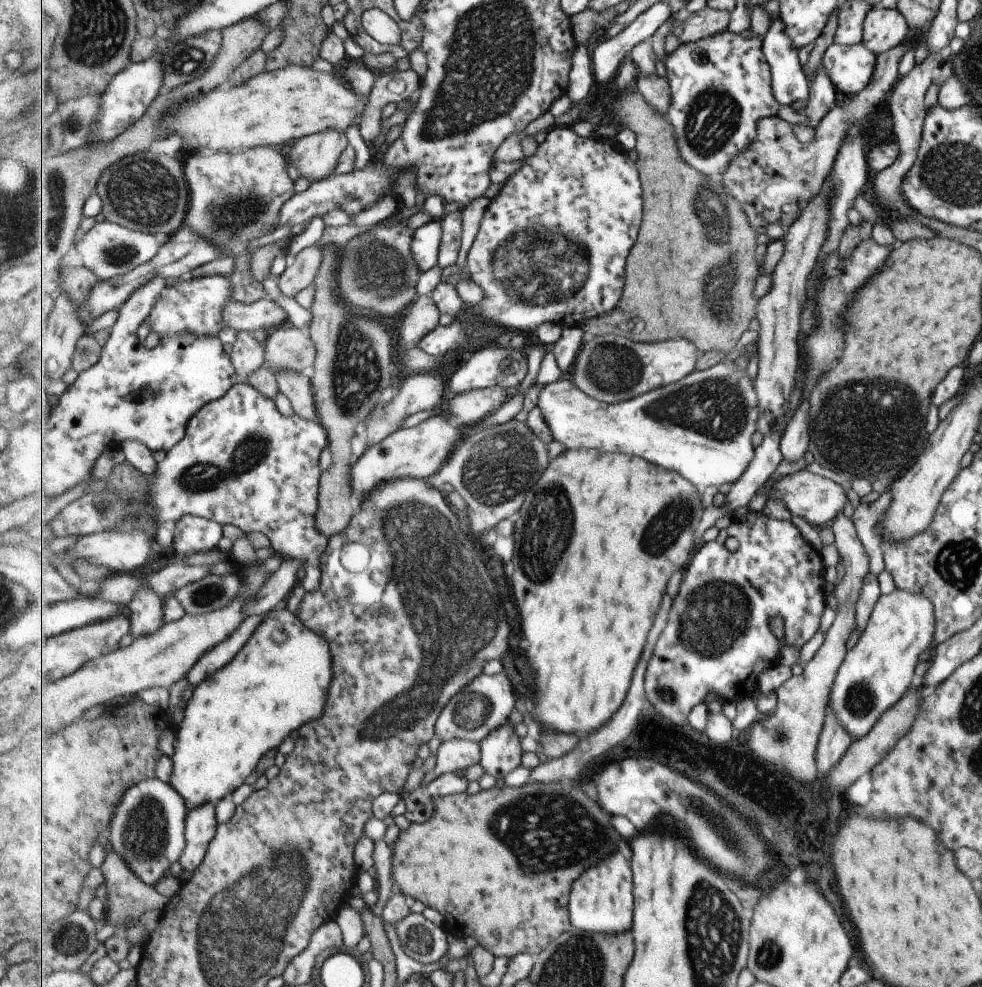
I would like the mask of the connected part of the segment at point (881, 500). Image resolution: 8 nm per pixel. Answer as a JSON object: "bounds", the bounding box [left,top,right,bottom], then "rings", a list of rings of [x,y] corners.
{"bounds":[851,490,891,576],"rings":[[[889,490],[883,494],[870,498],[866,503],[858,503],[851,517],[857,538],[861,542],[868,557],[868,571],[876,576],[884,570],[883,554],[879,548],[881,537],[875,532],[875,526],[881,518],[881,513],[887,509],[891,502]]]}

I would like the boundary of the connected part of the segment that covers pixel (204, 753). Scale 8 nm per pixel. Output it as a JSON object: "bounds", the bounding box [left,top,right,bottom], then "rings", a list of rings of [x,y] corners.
{"bounds":[168,603,333,809],"rings":[[[285,603],[271,610],[236,658],[199,684],[183,708],[182,721],[176,728],[177,743],[170,758],[173,771],[168,783],[185,798],[187,806],[192,809],[207,802],[215,804],[224,796],[233,794],[247,782],[269,750],[278,748],[293,730],[299,731],[305,722],[321,718],[333,680],[331,664],[331,648],[323,636],[309,630],[298,615],[287,610]]]}

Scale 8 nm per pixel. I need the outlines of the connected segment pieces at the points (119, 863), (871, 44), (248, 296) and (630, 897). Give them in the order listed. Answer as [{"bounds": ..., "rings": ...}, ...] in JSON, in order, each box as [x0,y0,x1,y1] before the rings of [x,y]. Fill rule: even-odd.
[{"bounds":[101,849,169,922],"rings":[[[108,849],[101,868],[103,876],[106,879],[105,886],[109,894],[105,905],[105,909],[108,911],[106,920],[111,920],[111,922],[125,922],[129,918],[140,918],[147,911],[163,911],[169,903],[169,899],[160,894],[154,886],[142,882],[141,878],[131,870],[131,866],[125,860],[121,859],[121,854],[117,854],[115,850]]]},{"bounds":[860,4,908,56],"rings":[[[878,4],[863,16],[860,44],[863,44],[867,50],[871,50],[877,56],[889,48],[895,48],[899,42],[903,42],[908,28],[905,18],[896,9],[882,8]]]},{"bounds":[185,147,298,304],"rings":[[[258,147],[243,154],[217,152],[207,158],[191,156],[185,166],[191,186],[191,204],[185,222],[197,234],[203,234],[203,238],[223,246],[227,255],[233,254],[237,258],[234,266],[240,267],[241,272],[229,276],[237,302],[251,304],[267,298],[263,284],[249,272],[254,253],[249,252],[249,244],[275,230],[283,204],[298,194],[295,182],[287,174],[287,167],[285,156],[269,147]]]},{"bounds":[569,852,635,934],"rings":[[[615,852],[611,858],[599,862],[597,866],[591,866],[581,874],[572,888],[569,912],[573,928],[601,934],[631,930],[635,908],[633,888],[633,870],[621,852]]]}]

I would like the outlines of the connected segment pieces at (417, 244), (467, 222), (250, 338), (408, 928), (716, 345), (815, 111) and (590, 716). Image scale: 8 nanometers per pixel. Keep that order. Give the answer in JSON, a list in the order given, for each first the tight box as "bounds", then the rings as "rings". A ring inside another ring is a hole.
[{"bounds":[411,219,443,272],"rings":[[[435,219],[432,222],[427,222],[425,226],[415,230],[411,248],[413,248],[413,256],[415,256],[421,272],[439,265],[441,236],[443,236],[441,220]]]},{"bounds":[455,196,491,270],"rings":[[[481,196],[481,198],[473,200],[473,202],[461,212],[461,214],[463,214],[463,228],[465,229],[465,232],[461,242],[459,260],[457,260],[457,263],[455,264],[459,269],[468,270],[468,255],[473,247],[475,238],[477,238],[477,234],[479,234],[479,224],[481,223],[481,220],[485,218],[485,212],[487,212],[489,204],[491,204],[491,199],[489,200],[489,198]]]},{"bounds":[230,332,265,383],"rings":[[[251,332],[237,334],[230,356],[239,382],[248,383],[249,376],[265,365],[265,350],[265,343],[259,342]]]},{"bounds":[396,914,447,964],"rings":[[[409,914],[397,922],[396,931],[405,955],[418,963],[433,964],[447,955],[446,929],[433,924],[423,914]]]},{"bounds":[615,92,760,354],"rings":[[[641,92],[621,94],[615,102],[615,114],[619,126],[625,124],[625,128],[631,128],[636,135],[636,152],[639,152],[637,166],[645,190],[643,234],[639,234],[639,242],[629,256],[627,290],[619,302],[627,306],[641,306],[637,308],[641,316],[631,320],[631,334],[635,340],[681,336],[697,342],[702,354],[709,351],[728,354],[736,347],[741,334],[749,330],[753,315],[758,314],[759,300],[755,296],[755,288],[760,277],[757,262],[759,234],[751,226],[741,204],[725,192],[719,177],[708,177],[703,172],[699,174],[699,170],[683,160],[675,138],[675,126],[666,116],[655,112]]]},{"bounds":[778,66,838,129],"rings":[[[817,66],[808,84],[807,104],[803,110],[795,111],[788,105],[781,105],[778,118],[793,124],[809,126],[811,129],[819,124],[819,120],[829,112],[838,98],[827,72],[823,66]]]},{"bounds":[510,449,703,734],"rings":[[[566,449],[555,459],[551,460],[549,468],[541,476],[540,482],[527,496],[522,510],[514,518],[515,534],[515,556],[510,568],[515,566],[513,572],[513,590],[517,596],[517,604],[521,610],[523,618],[523,628],[525,636],[531,640],[529,648],[529,658],[533,662],[533,668],[537,672],[537,708],[541,712],[543,724],[549,726],[549,730],[559,730],[565,734],[573,732],[593,732],[603,722],[607,722],[625,702],[635,668],[641,660],[641,652],[647,644],[649,632],[657,620],[661,602],[667,594],[667,584],[671,576],[679,570],[685,568],[685,564],[691,560],[691,552],[695,548],[695,532],[697,526],[703,518],[703,500],[701,500],[700,490],[693,482],[683,478],[675,470],[667,470],[663,466],[657,466],[653,462],[647,462],[645,458],[631,456],[631,454],[609,454],[609,452],[599,452],[599,450]]]}]

